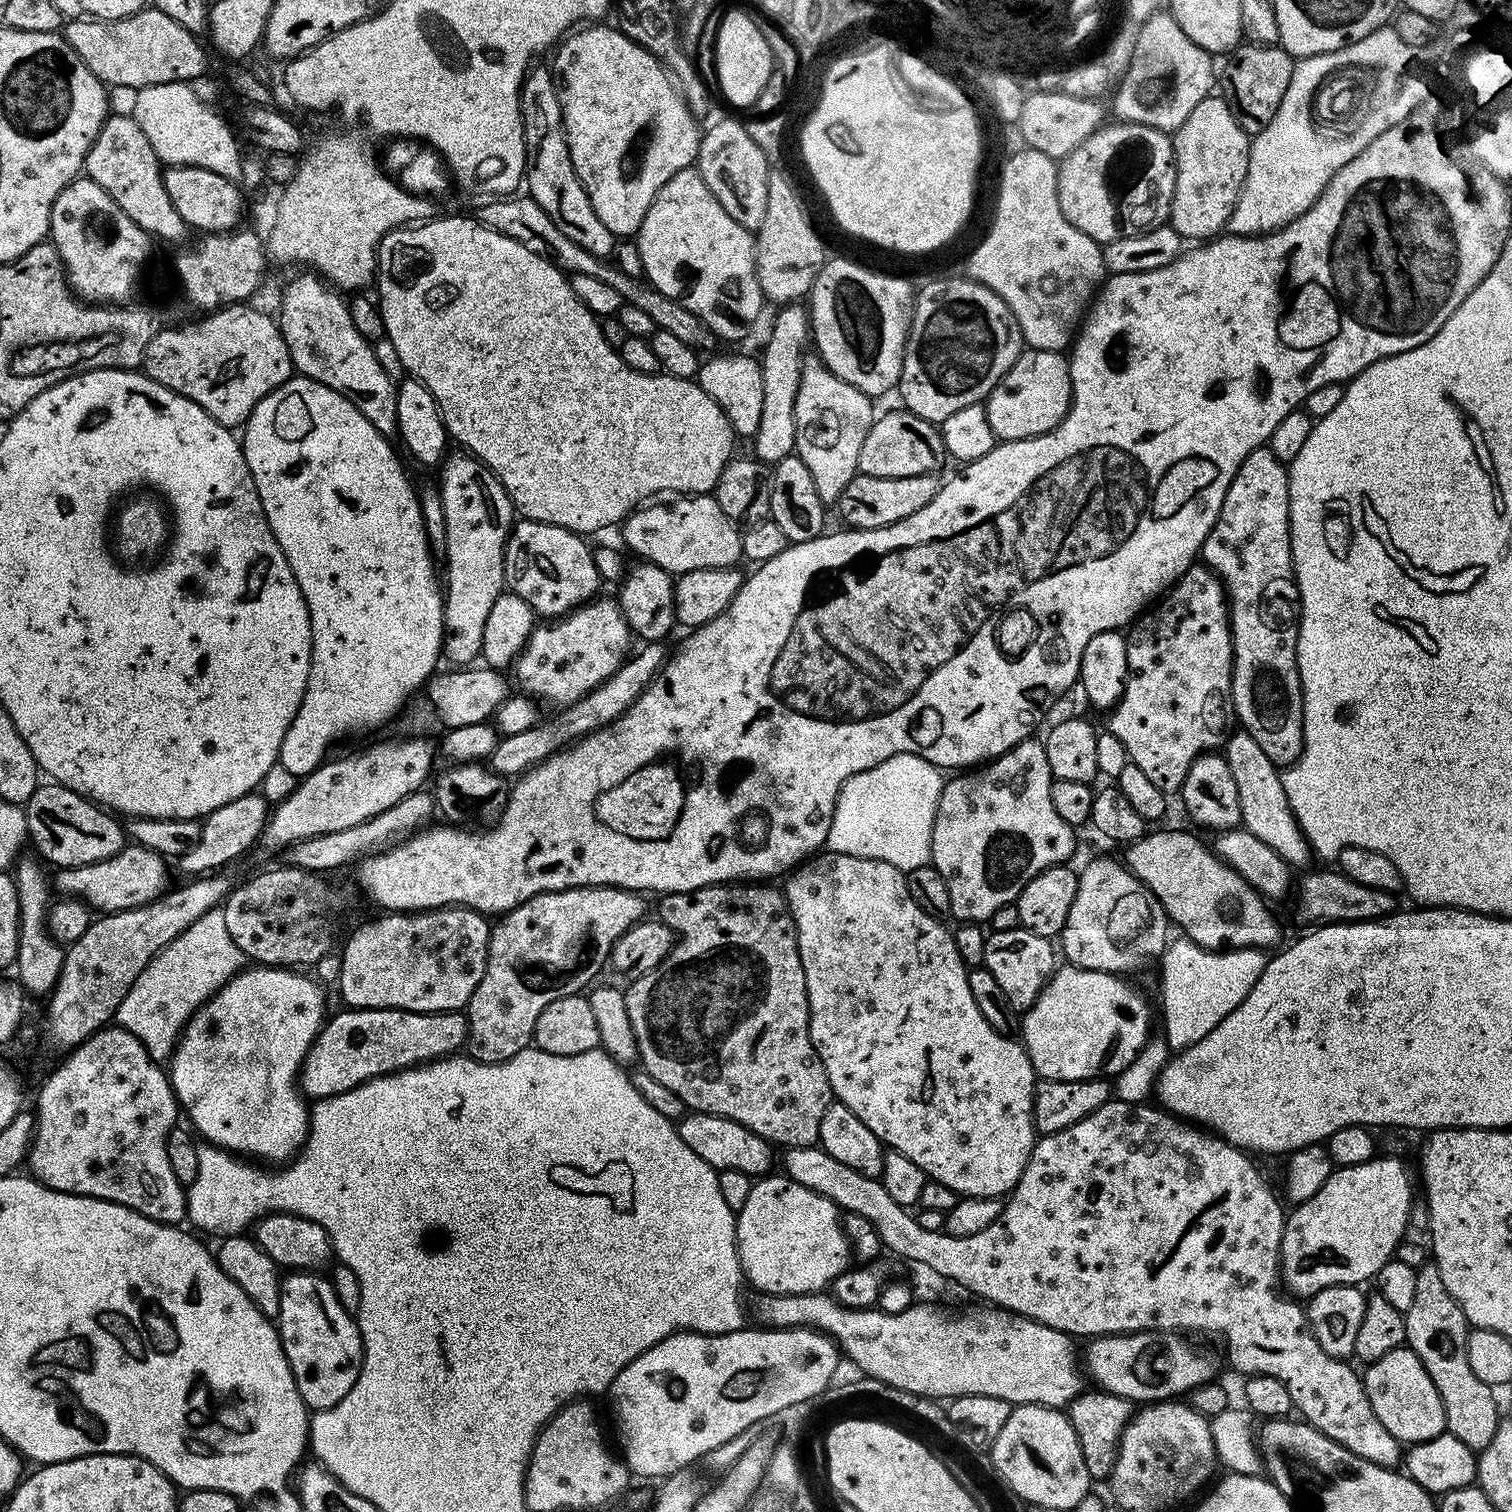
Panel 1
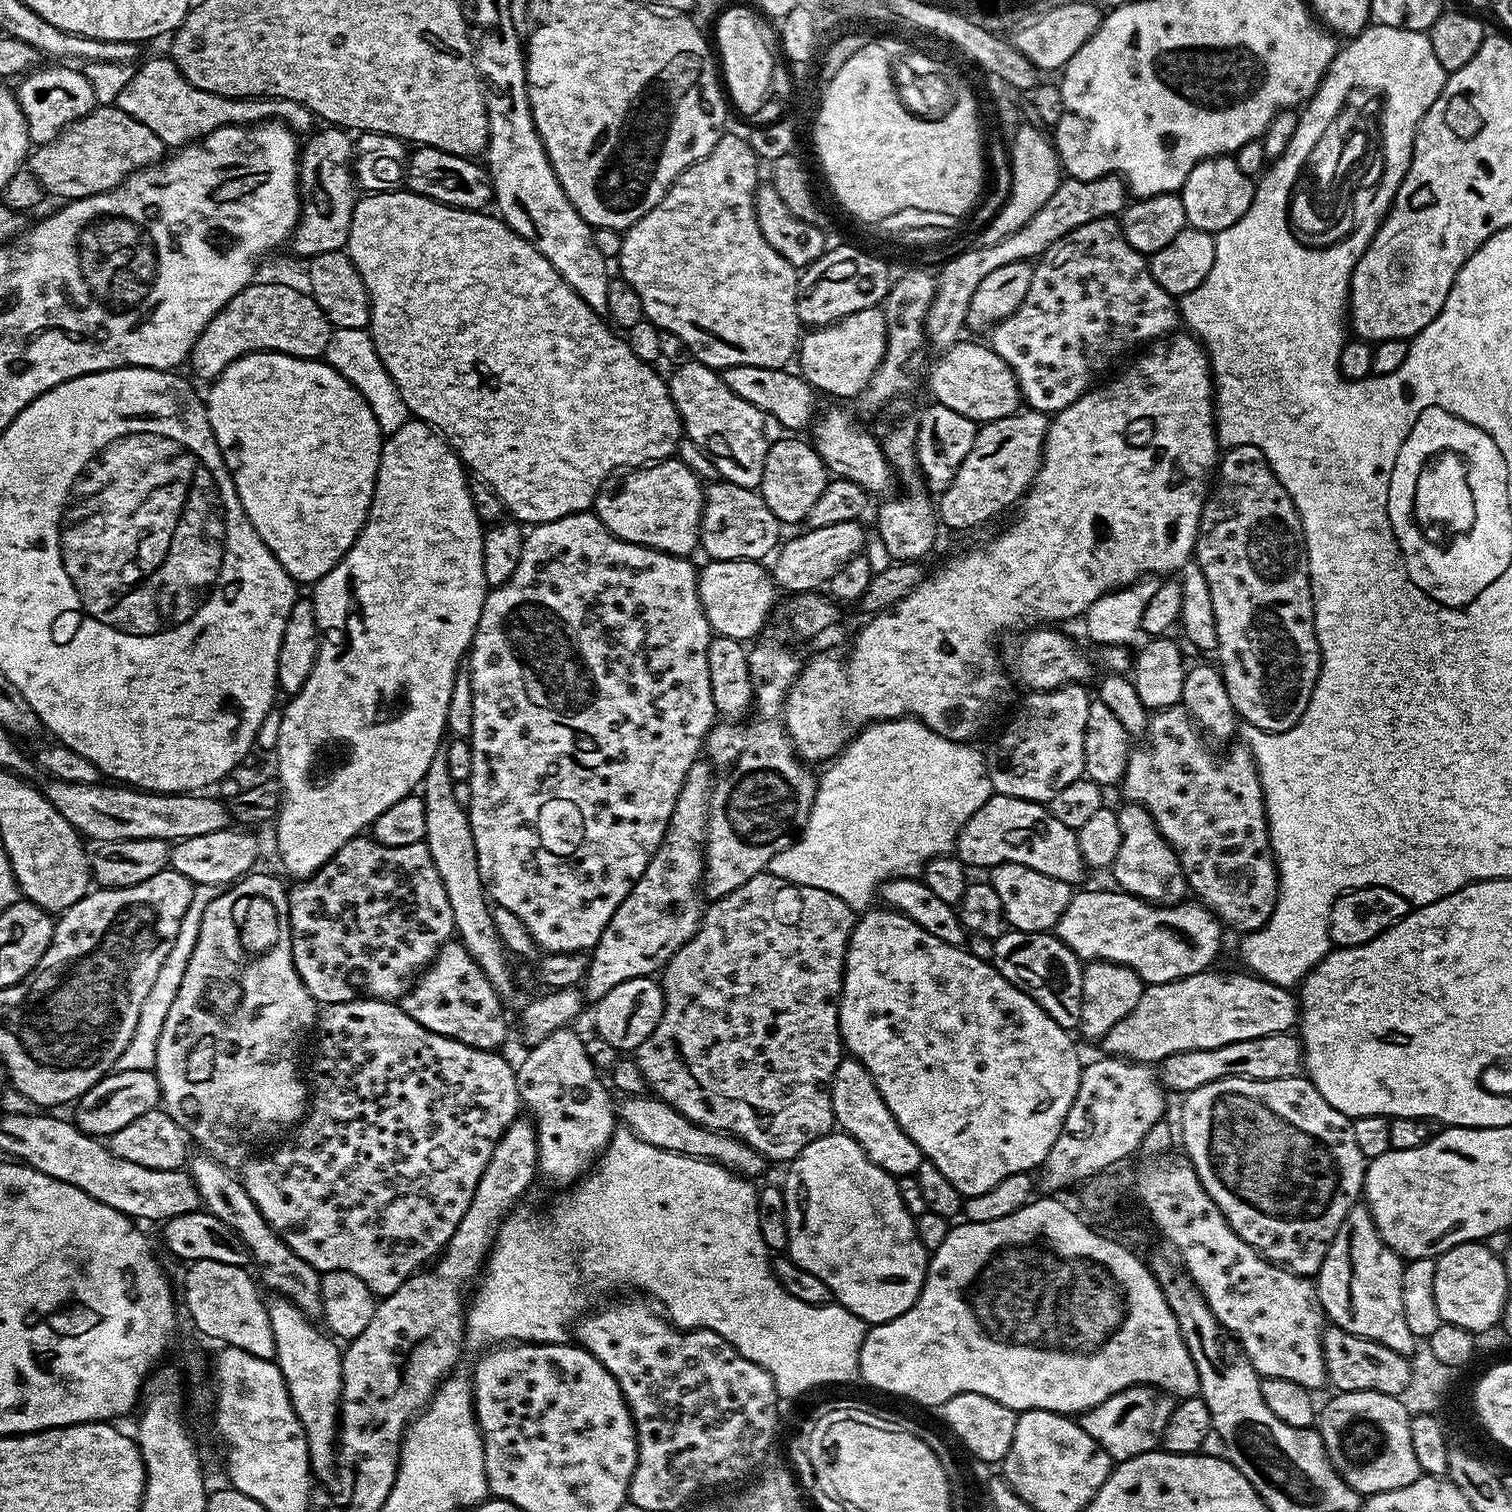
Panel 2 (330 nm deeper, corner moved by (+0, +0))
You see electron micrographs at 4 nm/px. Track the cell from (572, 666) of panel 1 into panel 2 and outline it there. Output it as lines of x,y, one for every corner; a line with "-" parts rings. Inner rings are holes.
591,511
579,512
573,516
558,518
545,524
529,527
522,546
522,558
518,558
518,570
514,570
514,574
510,574
510,578
506,582
502,582
498,587
491,589
488,597
484,600
482,614
478,618
478,626
472,639
472,647
466,656
466,673
473,684
474,708
473,728
470,735
472,772
467,779
468,789
472,793
470,794
470,802
466,806
466,811
468,813
468,821
472,827
472,833
474,834
474,850
478,854
478,874
484,883
485,893
496,904
506,906
506,910
511,910
513,914
518,914
518,918
526,926
526,930
530,930
536,945
545,953
587,953
596,947
598,938
602,938
602,930
606,930
610,918
614,918
618,906
622,906
622,902
628,897
632,887
636,885
636,879
644,873
650,858
658,850
658,846
668,829
670,814
674,810
674,802
682,790
682,782
686,778
692,763
701,755
709,730
717,723
718,713
714,706
712,691
710,690
710,666
706,662
706,654
714,633
712,627
708,625
706,614
702,610
702,602
696,589
698,568
697,565
692,565
692,562
691,559
682,556
671,556
641,544
631,544
625,540
620,540

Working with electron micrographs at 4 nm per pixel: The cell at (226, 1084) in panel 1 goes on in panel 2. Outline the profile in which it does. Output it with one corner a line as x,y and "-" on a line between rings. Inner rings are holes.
256,870
247,876
241,876
235,884
225,887
216,895
210,906
206,906
194,954
190,954
186,974
182,974
182,986
178,986
178,994
174,994
174,1002
170,1005
170,1014
166,1014
166,1023
162,1025
154,1069
160,1083
163,1111
172,1116
174,1122
178,1122
178,1126
182,1126
195,1143
197,1140
207,1155
213,1156
233,1170
239,1169
249,1159
247,1144
251,1140
274,1139
283,1128
291,1129
299,1125
310,1108
310,1088
309,1085
304,1085
304,1080
300,1077
299,1052
304,1048
304,1039
307,1036
309,1039
313,1035
318,1019
318,1005
310,990
306,990
292,961
292,931
288,925
286,887
284,888
283,882
278,877
260,871

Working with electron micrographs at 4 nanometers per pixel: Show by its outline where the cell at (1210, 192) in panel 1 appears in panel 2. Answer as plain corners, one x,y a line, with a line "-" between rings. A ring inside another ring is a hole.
1226,155
1212,156
1198,162
1194,170
1190,170
1178,195
1182,210
1186,210
1187,227
1215,234
1234,226
1234,222
1238,222
1238,218
1242,218
1246,210
1250,210
1250,202
1254,202
1255,193
1253,177
1242,174
1242,170
1238,170
1236,159

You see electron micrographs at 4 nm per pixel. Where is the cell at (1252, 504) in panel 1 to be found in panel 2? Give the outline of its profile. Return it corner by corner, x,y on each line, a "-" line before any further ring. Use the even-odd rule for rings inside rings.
1238,446
1227,449
1219,457
1218,471
1214,476
1214,487
1204,502
1200,515
1200,529
1196,535
1194,563
1206,574
1206,582
1210,584
1210,598
1214,602
1214,622
1218,622
1218,646
1216,652
1218,667
1224,677
1224,685
1230,694
1230,702
1234,706
1237,717
1244,724
1252,724
1267,732
1285,732
1290,730
1302,718
1310,698
1314,694
1314,686
1320,673
1320,643
1316,637
1316,615
1312,605
1312,583
1308,577
1308,557
1304,550
1304,531
1300,525
1300,516
1296,512
1290,494
1278,482
1274,470
1266,462
1266,454
1258,446

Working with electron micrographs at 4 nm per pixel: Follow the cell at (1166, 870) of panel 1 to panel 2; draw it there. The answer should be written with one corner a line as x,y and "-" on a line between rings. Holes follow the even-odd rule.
994,794
964,823
954,852
972,870
991,870
999,864
1021,864
1073,886
1079,885
1079,880
1086,873
1073,828
1058,822
1058,818
1054,818
1043,803
1022,798

